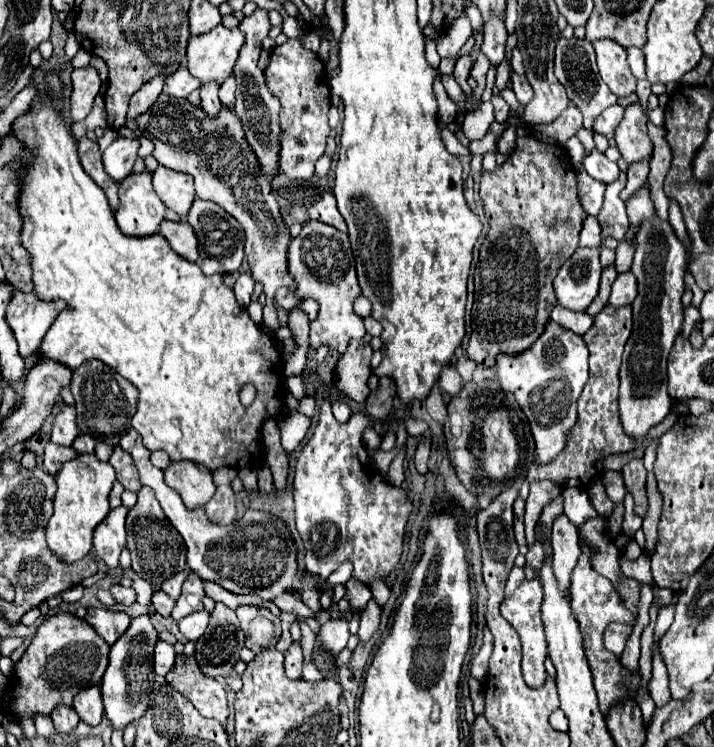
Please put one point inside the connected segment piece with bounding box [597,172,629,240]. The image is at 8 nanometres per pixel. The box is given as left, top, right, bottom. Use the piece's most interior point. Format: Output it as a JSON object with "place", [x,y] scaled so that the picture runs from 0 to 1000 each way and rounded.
{"place":[859,284]}

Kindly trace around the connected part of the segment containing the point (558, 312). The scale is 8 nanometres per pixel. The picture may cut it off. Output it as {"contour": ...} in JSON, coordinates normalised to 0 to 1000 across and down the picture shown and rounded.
{"contour":[[[780,407],[775,412],[772,428],[780,431],[783,436],[794,439],[794,442],[803,442],[805,447],[819,447],[831,434],[831,426],[822,423],[822,418],[803,418],[803,415],[789,412],[786,407]]]}

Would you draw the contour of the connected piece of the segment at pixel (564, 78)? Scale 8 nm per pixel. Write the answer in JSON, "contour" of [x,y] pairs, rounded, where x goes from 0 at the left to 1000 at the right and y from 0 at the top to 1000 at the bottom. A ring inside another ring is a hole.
{"contour":[[[783,51],[780,62],[777,62],[777,102],[780,107],[791,115],[797,134],[814,147],[817,153],[817,169],[822,174],[831,171],[831,161],[853,142],[859,142],[867,129],[861,129],[850,112],[845,112],[836,86],[833,86],[833,67],[828,62],[828,56],[822,54],[811,54],[811,51]]]}

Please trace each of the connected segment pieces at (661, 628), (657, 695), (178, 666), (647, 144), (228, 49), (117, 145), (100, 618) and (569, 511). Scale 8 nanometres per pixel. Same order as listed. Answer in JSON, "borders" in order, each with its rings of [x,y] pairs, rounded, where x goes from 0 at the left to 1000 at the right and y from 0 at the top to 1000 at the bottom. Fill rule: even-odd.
{"borders":[[[[943,811],[926,814],[926,819],[920,825],[920,833],[917,833],[917,857],[929,851],[929,846],[940,838],[940,833],[943,833]]],[[[917,878],[913,884],[913,905],[909,924],[912,924],[912,934],[917,940],[917,945],[929,945],[940,937],[940,926],[937,926],[937,902],[931,894],[931,886],[926,886],[926,878]]],[[[251,876],[245,884],[245,894],[231,908],[248,926],[254,926],[265,940],[270,940],[270,945],[287,961],[298,961],[315,972],[321,959],[315,921],[304,910],[284,905],[270,878]]],[[[895,139],[878,145],[878,155],[861,174],[861,193],[867,206],[881,217],[903,217],[915,209],[915,193],[906,182],[906,158]]],[[[307,32],[290,46],[265,51],[262,91],[273,104],[282,107],[282,112],[312,112],[324,102],[340,59],[343,54],[335,37],[318,40],[312,32]]],[[[161,185],[158,193],[144,203],[144,222],[147,230],[161,241],[169,244],[175,236],[183,233],[186,220],[192,214],[195,187],[183,185]]],[[[125,814],[119,830],[153,865],[161,862],[161,857],[178,843],[178,835],[183,833],[175,819],[155,814]]],[[[791,653],[789,664],[791,664],[791,691],[803,701],[814,704],[817,699],[838,691],[836,684],[831,680],[831,675],[828,675],[828,669],[825,669],[825,661],[819,656]]]]}

